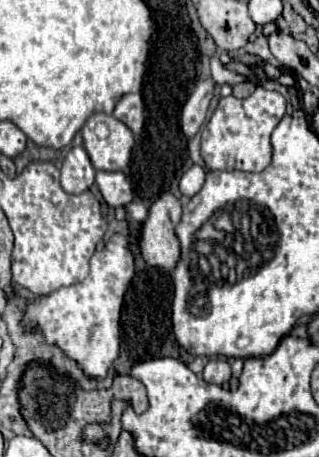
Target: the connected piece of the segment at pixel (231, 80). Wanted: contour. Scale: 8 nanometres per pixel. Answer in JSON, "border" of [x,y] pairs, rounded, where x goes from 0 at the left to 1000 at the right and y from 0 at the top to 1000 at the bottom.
{"border":[[[683,123],[658,127],[658,153],[668,175],[690,186],[708,182],[730,190],[771,175],[765,166],[708,151]]]}

